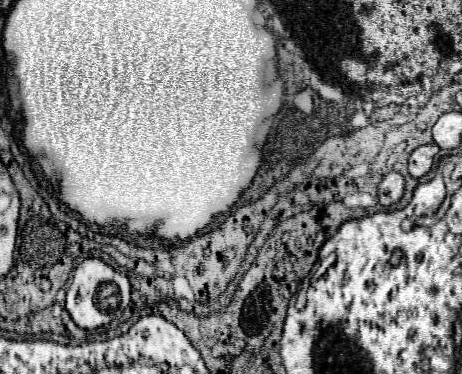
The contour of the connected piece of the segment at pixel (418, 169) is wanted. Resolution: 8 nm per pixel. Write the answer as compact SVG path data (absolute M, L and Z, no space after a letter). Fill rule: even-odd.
M429 143L429 145L421 145L417 147L411 157L409 157L409 163L407 163L407 169L413 177L423 177L425 173L429 173L431 165L433 165L433 157L439 153L439 147L435 143Z

